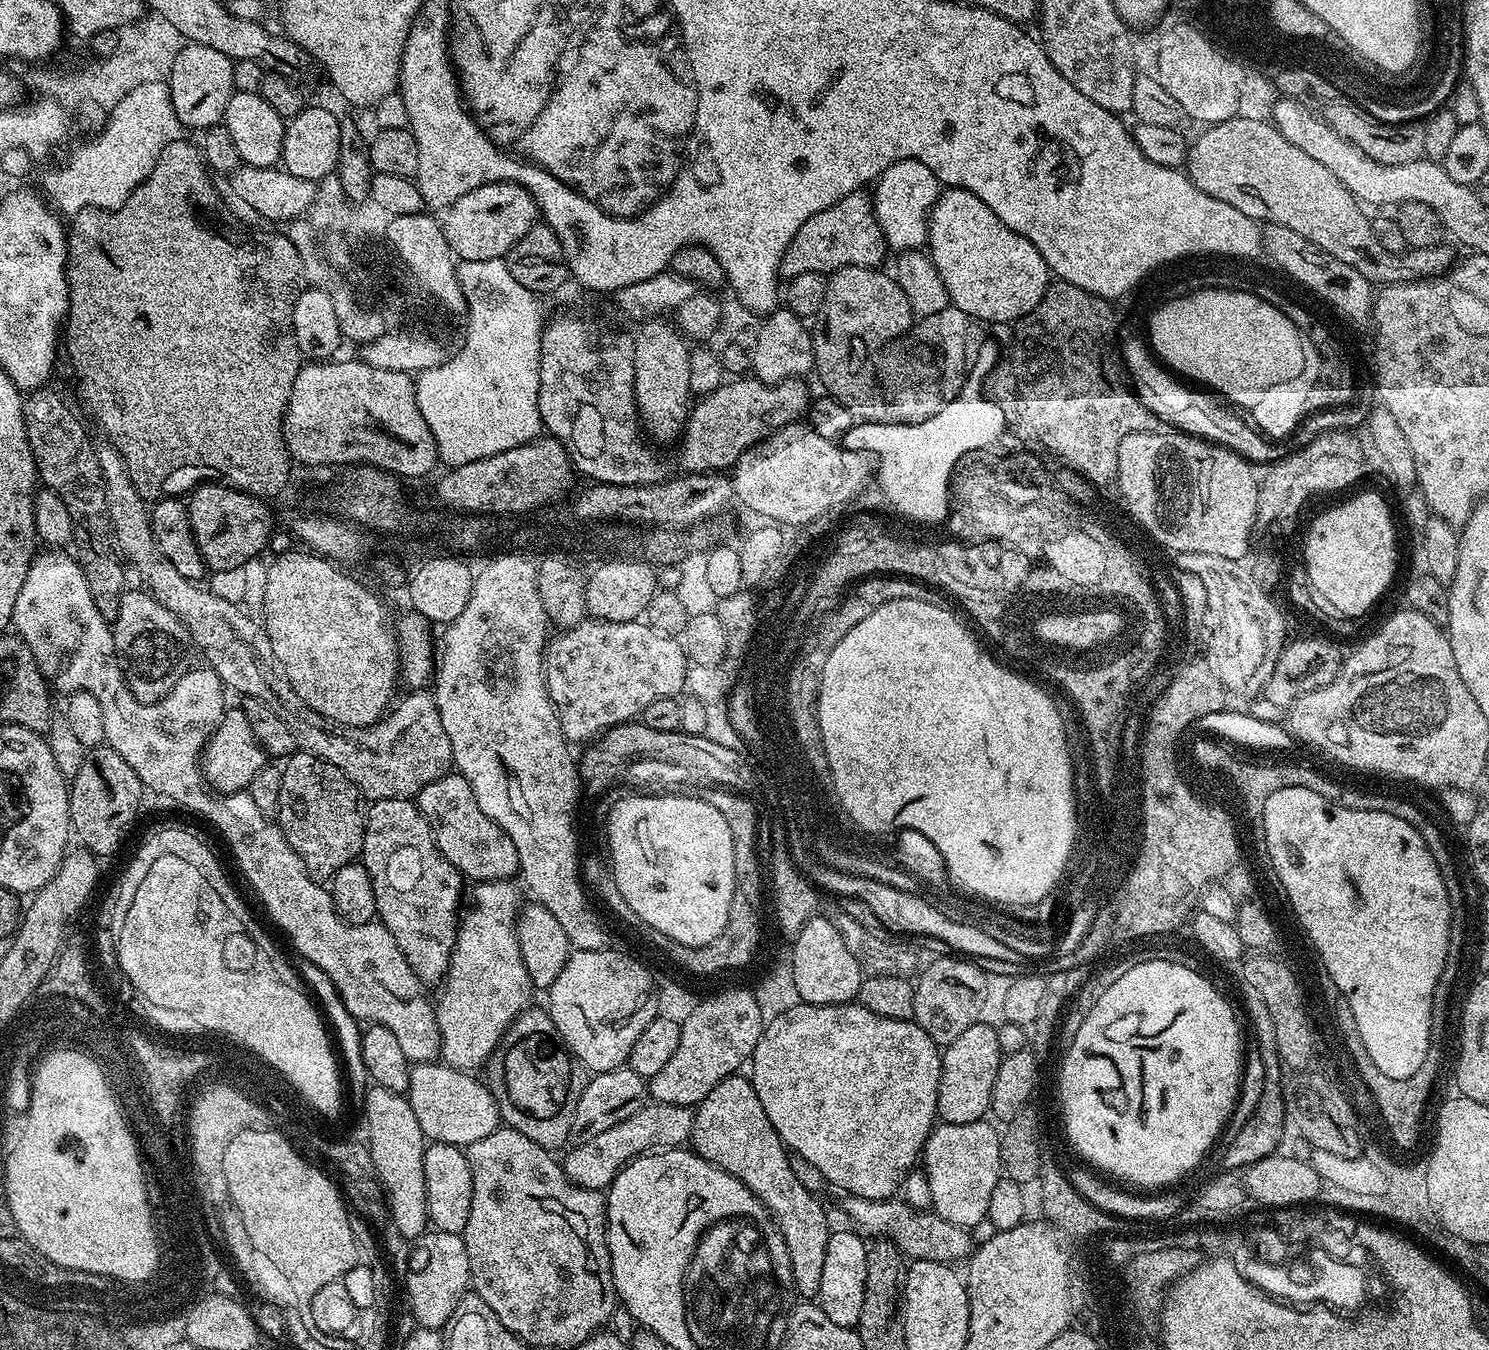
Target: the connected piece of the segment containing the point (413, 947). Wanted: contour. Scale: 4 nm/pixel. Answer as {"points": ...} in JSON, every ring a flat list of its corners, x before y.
{"points":[[378,800,371,807,366,812,362,862,370,874,370,882,374,882,379,923,384,924,390,934,394,934,398,950,402,950,406,962,421,985,439,985,448,974,452,948,456,944,458,913,461,911,460,895,464,892,464,884,466,885,465,877,461,876,459,870,438,850,434,834,430,830,430,822,426,822,426,818,412,800]]}

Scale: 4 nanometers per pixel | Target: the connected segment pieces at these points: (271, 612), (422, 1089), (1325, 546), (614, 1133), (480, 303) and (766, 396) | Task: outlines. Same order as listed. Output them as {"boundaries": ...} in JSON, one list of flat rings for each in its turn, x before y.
{"boundaries":[[[291,550,289,552,279,553,275,557,276,561,268,568,268,573,264,576,264,620,262,627,265,634,268,635,268,641,272,647,273,661,278,665,279,671,285,680,294,686,294,694,306,702,318,714,322,714,327,720,333,720,336,724,345,724,346,726,358,726,359,728,369,728,371,724,376,723,389,711,393,703,392,695,396,692,396,684,400,680,400,650,396,647,396,634,393,625,388,625,388,612,384,609,384,604,367,588,364,584,359,584,352,576,347,576,344,572,339,572,337,565,333,561,313,554,308,550]],[[445,1062,412,1064,406,1093,414,1118,422,1126,425,1141,437,1144,467,1146,486,1138,486,1134,501,1127,500,1107,487,1083,475,1080,468,1070,452,1068]],[[1372,494,1352,496,1328,508,1308,528,1302,565,1308,571,1312,591,1322,601,1329,600,1341,617,1363,617,1363,612,1387,590,1396,572,1396,528,1392,525,1389,502,1375,500]],[[645,1103,630,1118,602,1130,590,1142,579,1142,576,1148,567,1149,568,1157,563,1157,562,1167,572,1184,579,1188,589,1188,595,1192,607,1189,613,1178,628,1161,636,1156,643,1156,653,1150,678,1148,687,1145,692,1139,692,1108,670,1106,669,1104]],[[460,260,457,282,468,299,466,328,468,337,457,356,449,355,441,364,421,371,415,377,416,401,422,418,434,434,439,459,448,466,485,460,487,456,514,450,541,435,540,407,540,334,546,323,541,297,526,290,510,274,507,263,498,260]],[[740,378,735,382,736,388,731,382,725,382,719,388,715,388,709,396,701,396,691,405,688,422,684,425,680,444,680,464,685,473,708,474,713,470,731,469,736,460,748,448,767,440,788,424,795,424,807,413,810,403,808,388,803,384,803,379,793,378,783,380,777,384,763,384,755,378]]]}

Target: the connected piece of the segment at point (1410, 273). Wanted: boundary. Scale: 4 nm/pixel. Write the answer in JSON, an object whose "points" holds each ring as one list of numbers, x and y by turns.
{"points":[[1234,117,1230,121,1222,121,1205,127,1196,141,1191,141,1186,157,1186,175,1210,198,1218,198,1218,202,1226,202,1234,206,1234,210,1242,210,1250,219,1263,222,1265,225,1277,224,1286,226,1286,230,1294,230,1294,234,1302,234,1302,238,1310,241,1315,248,1326,254,1334,254,1338,262,1346,262,1346,266,1354,266,1362,278,1366,278,1373,286,1389,284,1409,284,1412,280,1430,280,1445,275,1454,263,1452,252,1447,243,1429,248,1409,248,1407,252,1390,254,1382,242,1372,235,1372,220,1363,212,1361,201,1348,191,1341,180,1334,178,1322,162,1314,162,1306,150,1298,150,1294,142,1290,142,1267,119,1258,120,1250,117]]}

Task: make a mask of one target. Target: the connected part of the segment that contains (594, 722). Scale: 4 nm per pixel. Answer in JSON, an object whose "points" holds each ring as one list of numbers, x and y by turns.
{"points":[[585,618,567,630,551,637,546,645,544,677,548,679,548,693,560,719,565,740,591,742,615,724,635,721,650,702,667,696,679,697,688,684,690,661,679,639,665,636,640,620,610,622]]}

